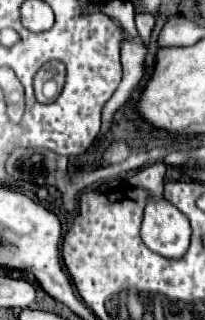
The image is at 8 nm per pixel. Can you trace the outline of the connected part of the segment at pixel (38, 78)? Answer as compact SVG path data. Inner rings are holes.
M51 61L51 63L43 65L41 71L35 75L35 97L39 97L43 103L49 103L49 101L53 101L53 99L61 93L63 83L65 83L65 65L59 63L59 61ZM51 79L55 79L57 91L55 91L53 97L47 97L45 91L43 91L43 87L45 87L45 83L51 81Z

